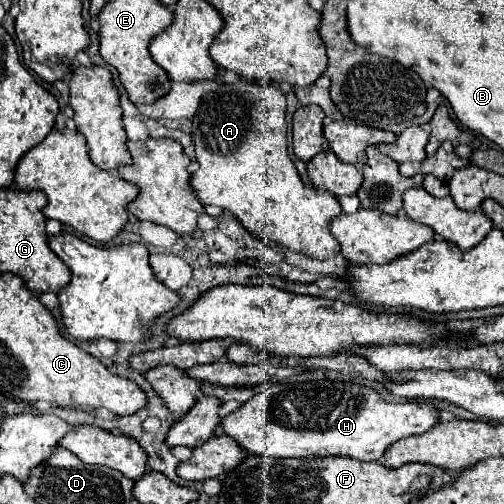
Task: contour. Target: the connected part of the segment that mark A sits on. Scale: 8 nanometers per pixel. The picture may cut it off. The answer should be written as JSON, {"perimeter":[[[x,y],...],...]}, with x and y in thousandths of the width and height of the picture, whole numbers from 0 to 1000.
{"perimeter":[[[484,157],[444,165],[429,181],[405,188],[393,224],[381,236],[381,276],[389,288],[393,335],[377,355],[401,407],[429,407],[444,423],[468,431],[480,450],[520,478],[603,502],[619,514],[655,514],[675,498],[671,478],[655,462],[655,438],[679,423],[675,403],[651,379],[607,371],[567,300],[567,192],[552,173],[508,169]]]}

